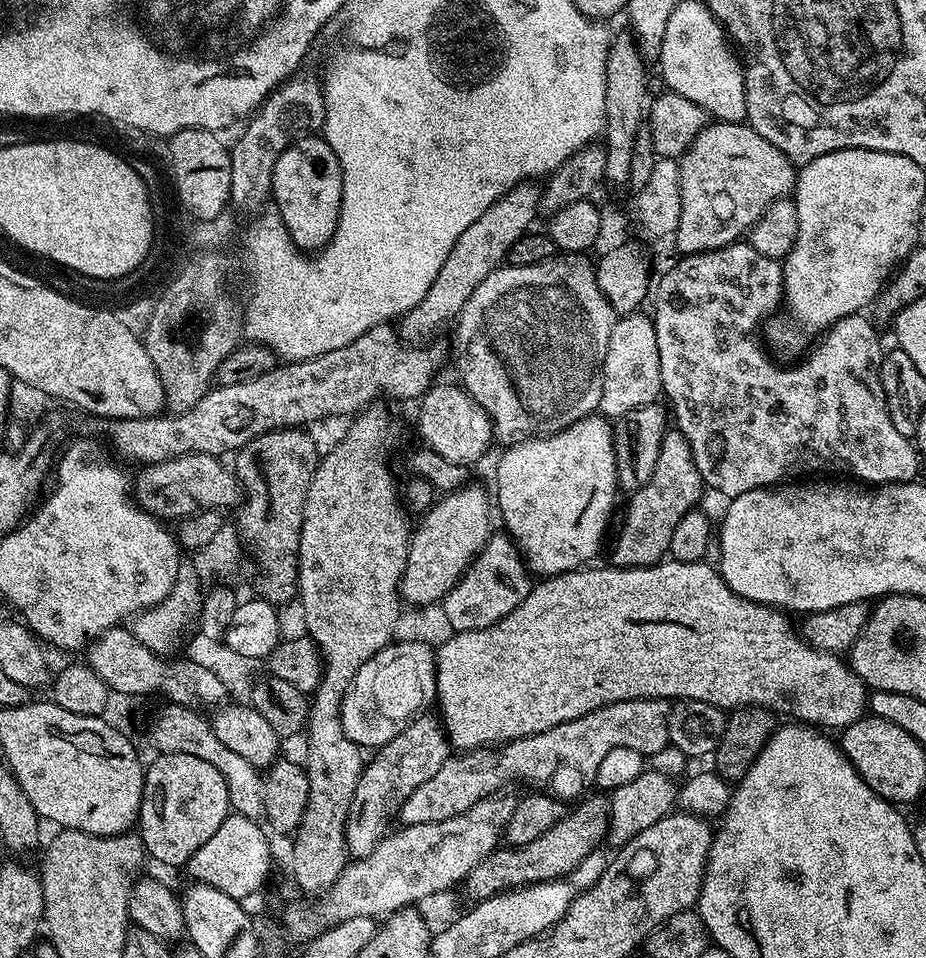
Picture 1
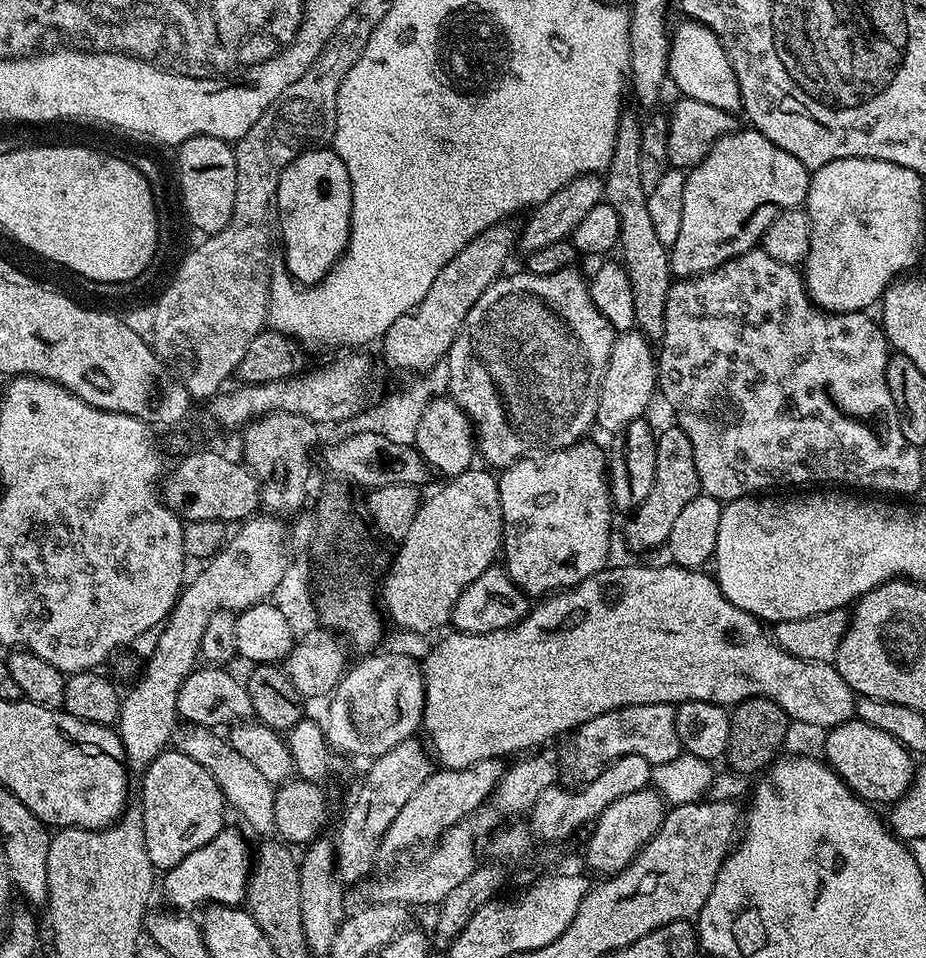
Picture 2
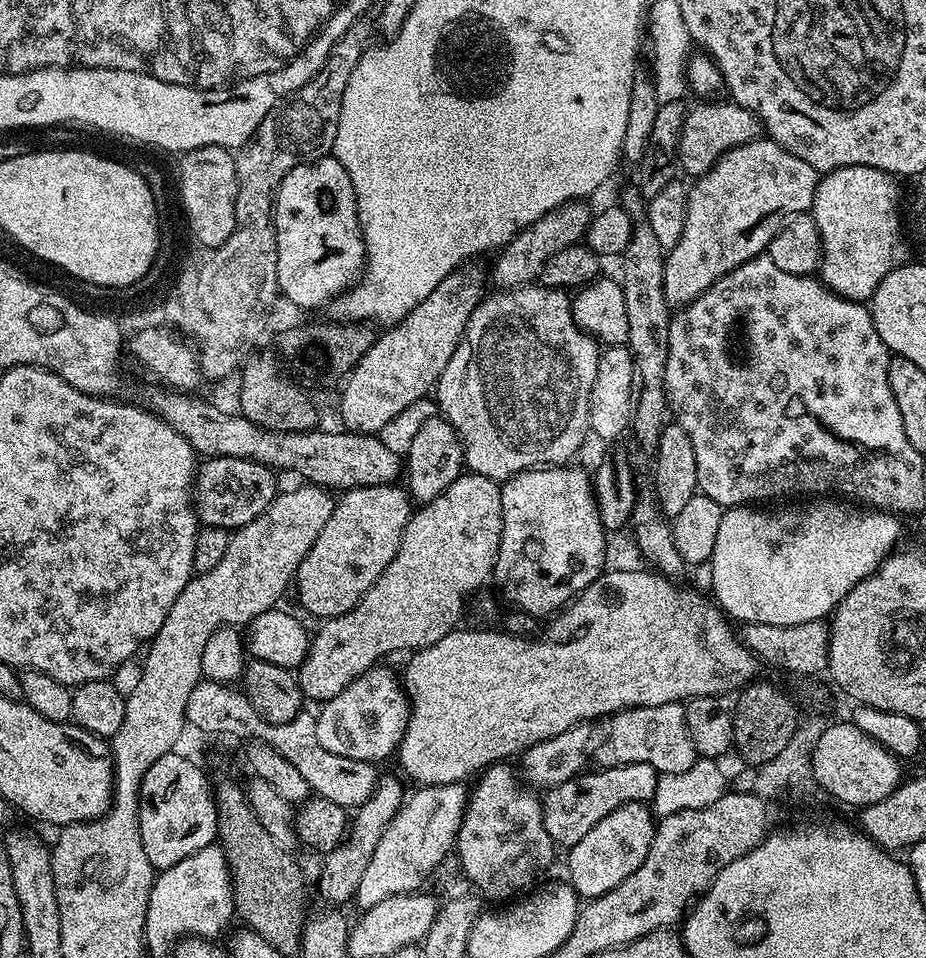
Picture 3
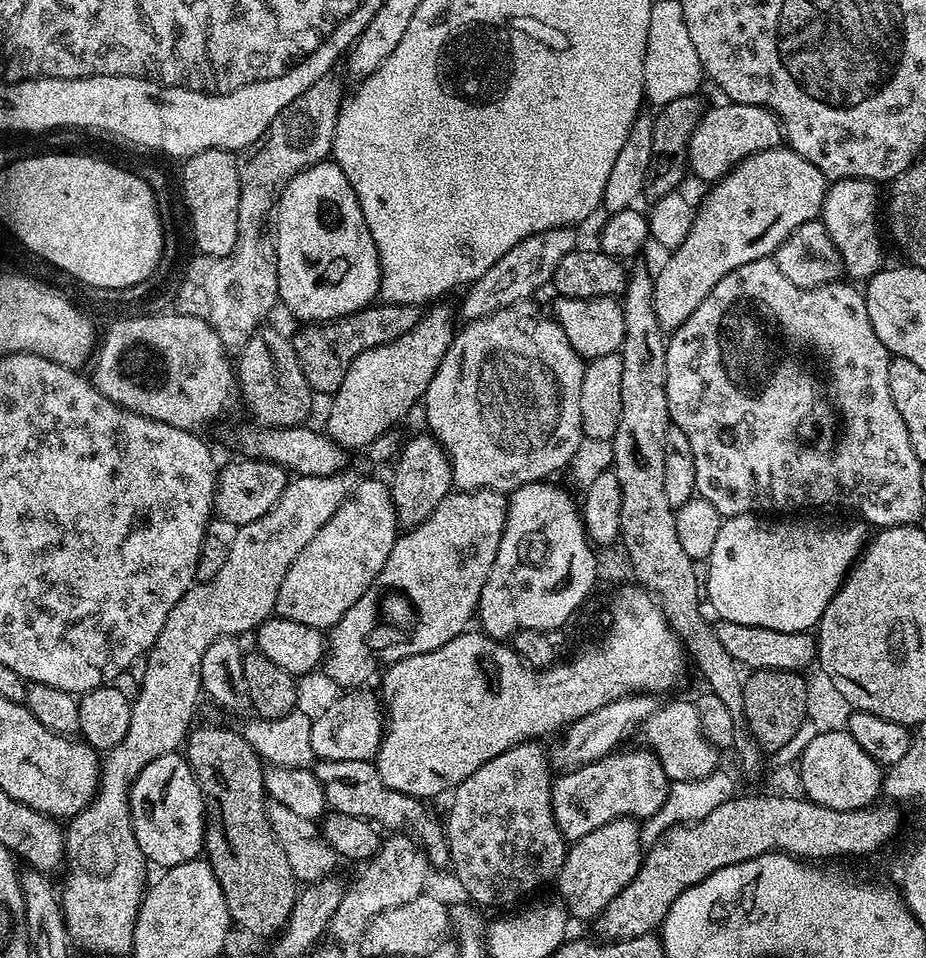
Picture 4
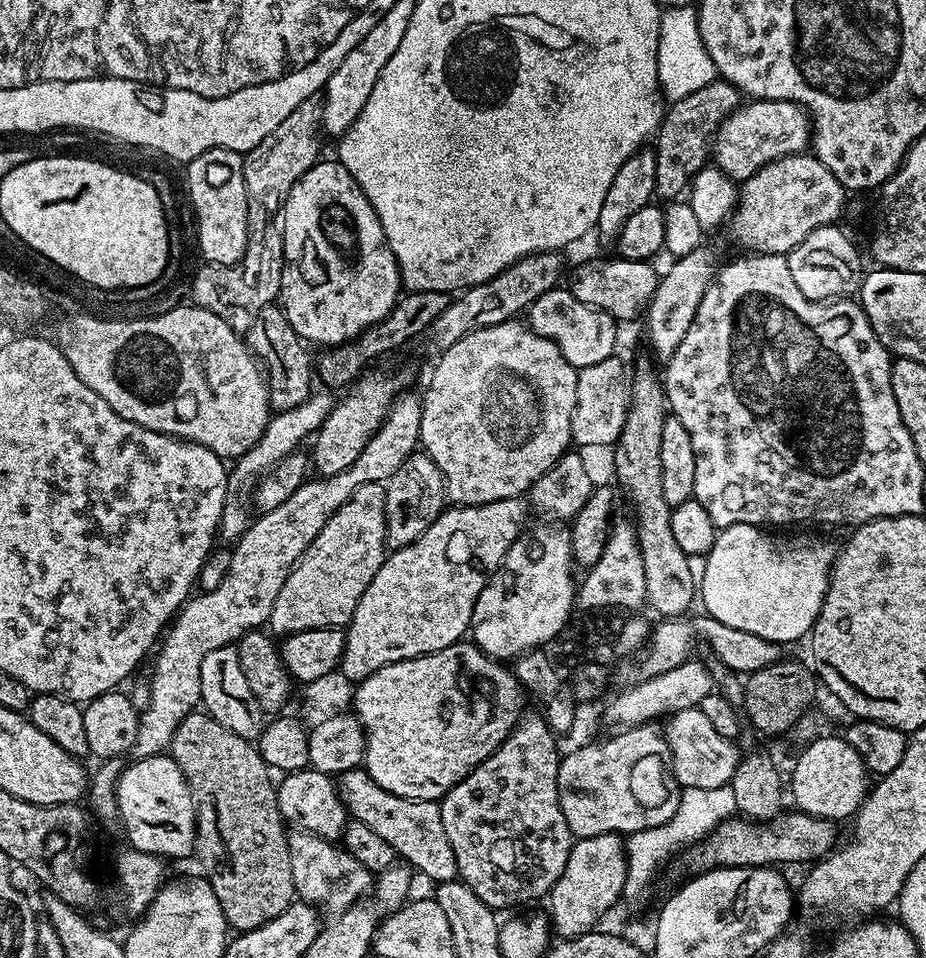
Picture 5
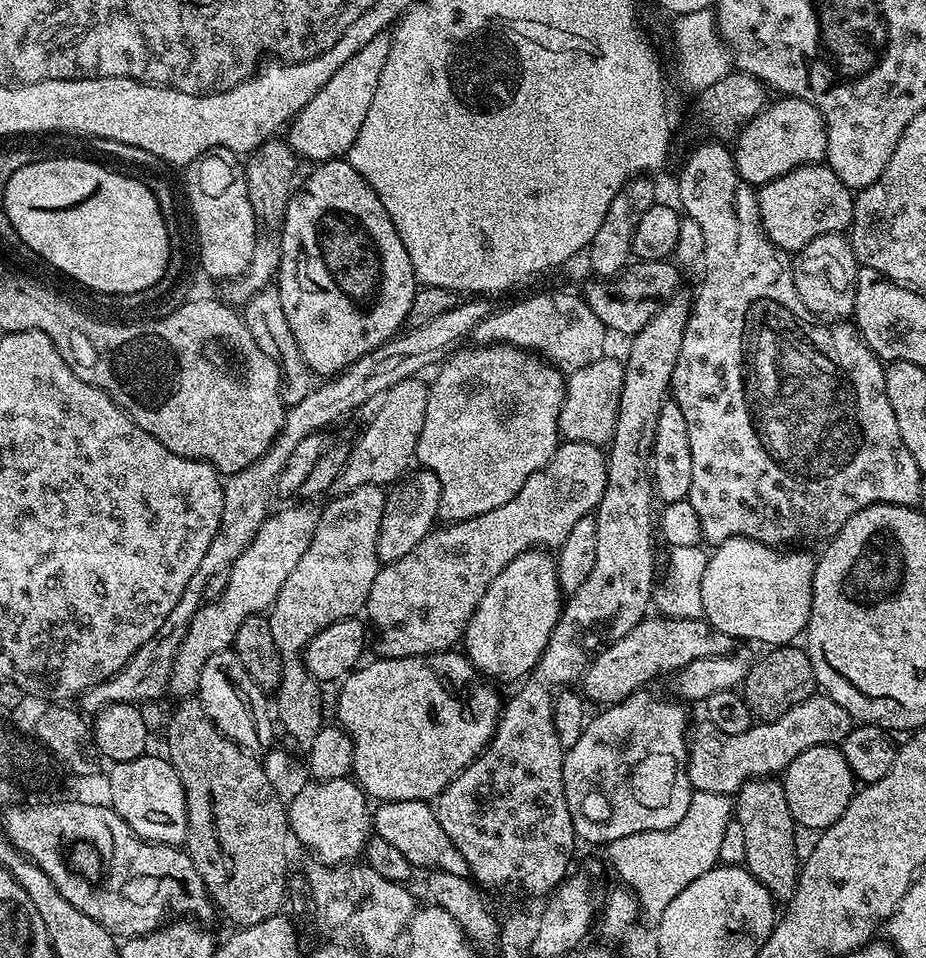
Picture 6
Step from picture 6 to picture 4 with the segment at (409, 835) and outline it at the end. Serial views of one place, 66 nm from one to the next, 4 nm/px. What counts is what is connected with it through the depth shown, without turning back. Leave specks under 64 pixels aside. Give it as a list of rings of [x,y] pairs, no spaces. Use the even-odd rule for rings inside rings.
[[[323,760],[315,766],[317,768],[314,768],[314,774],[323,786],[325,803],[333,811],[349,814],[350,817],[368,819],[381,829],[388,829],[385,830],[388,832],[409,834],[424,847],[431,867],[447,867],[449,865],[449,846],[443,823],[438,822],[428,812],[421,799],[386,787],[373,761],[334,762]]]

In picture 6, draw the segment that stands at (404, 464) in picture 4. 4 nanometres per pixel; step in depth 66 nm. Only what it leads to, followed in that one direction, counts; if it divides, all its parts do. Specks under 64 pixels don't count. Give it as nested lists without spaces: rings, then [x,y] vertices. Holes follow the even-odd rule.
[[[412,470],[402,480],[387,489],[382,510],[382,526],[378,530],[378,558],[381,565],[398,562],[398,558],[406,558],[422,538],[433,531],[440,515],[440,499],[442,485],[432,472]]]

